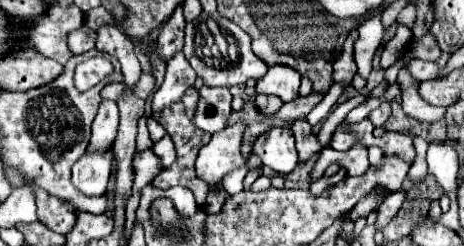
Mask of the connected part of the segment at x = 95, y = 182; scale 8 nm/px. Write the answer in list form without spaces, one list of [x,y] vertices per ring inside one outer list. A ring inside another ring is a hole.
[[[112,151],[86,153],[72,167],[72,185],[86,197],[104,195],[112,173]]]

